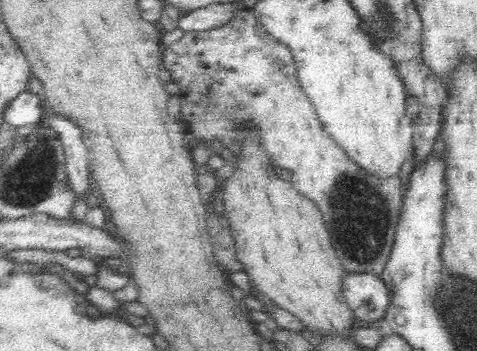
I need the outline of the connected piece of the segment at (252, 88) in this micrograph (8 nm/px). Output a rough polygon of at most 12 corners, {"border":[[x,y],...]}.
{"border":[[253,14],[164,46],[180,119],[239,153],[250,123],[348,272],[381,275],[400,176],[324,132]]}

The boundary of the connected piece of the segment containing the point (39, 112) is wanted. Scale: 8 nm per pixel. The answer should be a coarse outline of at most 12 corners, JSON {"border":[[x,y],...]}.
{"border":[[20,92],[3,120],[18,128],[45,121],[42,95]]}

